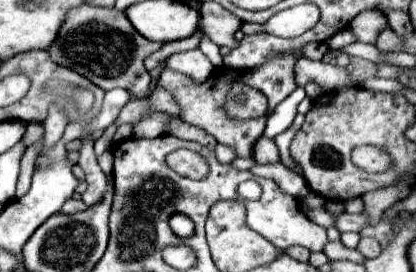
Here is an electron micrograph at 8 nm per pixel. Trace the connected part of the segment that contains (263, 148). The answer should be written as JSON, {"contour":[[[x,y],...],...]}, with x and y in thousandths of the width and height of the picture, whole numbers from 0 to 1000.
{"contour":[[[625,504],[625,518],[615,518],[615,533],[606,540],[606,577],[620,592],[620,599],[663,599],[673,592],[668,577],[668,540],[654,511],[644,504]]]}

